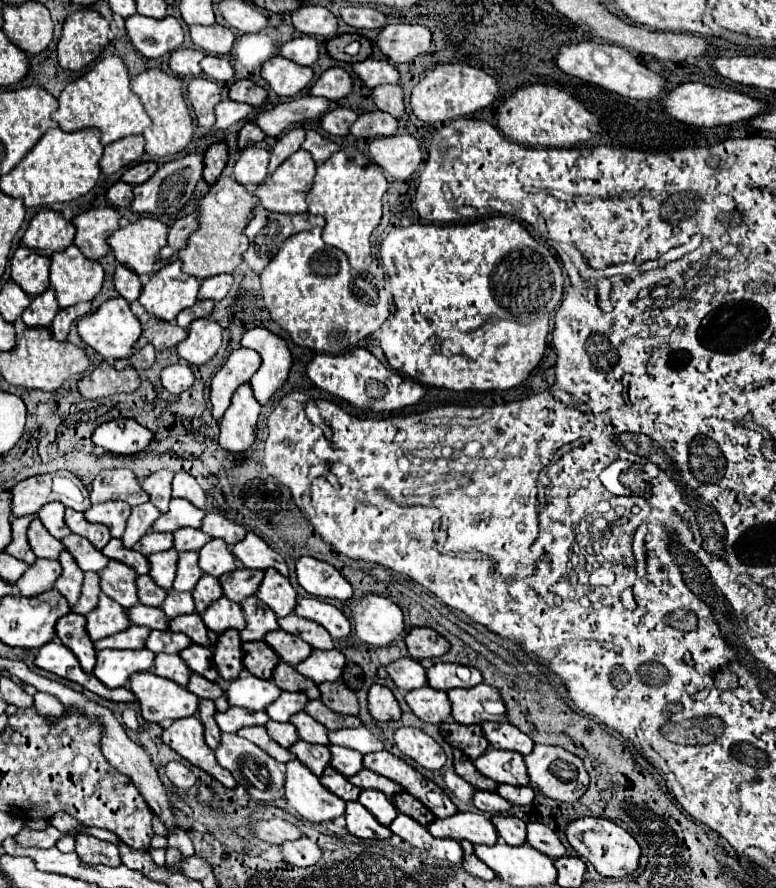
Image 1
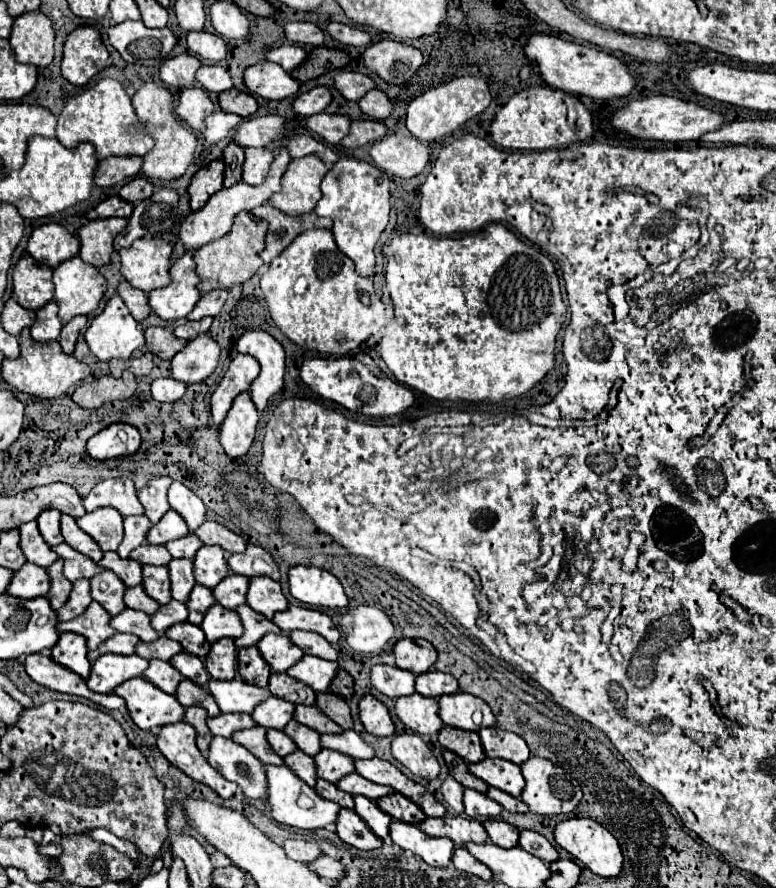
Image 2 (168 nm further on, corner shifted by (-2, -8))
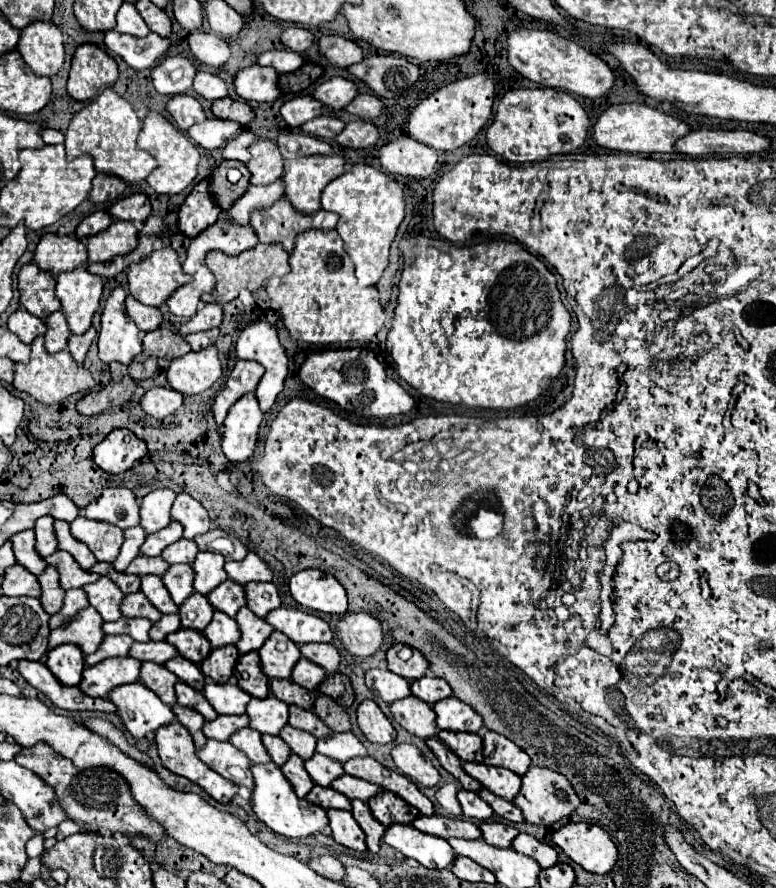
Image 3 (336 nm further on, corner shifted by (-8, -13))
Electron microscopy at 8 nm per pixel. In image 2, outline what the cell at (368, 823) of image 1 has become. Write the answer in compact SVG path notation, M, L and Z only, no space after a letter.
M341 809L335 825L337 825L339 839L357 849L369 851L369 849L381 847L381 843L383 843L383 841L375 839L375 835L371 835L371 831L367 831L367 825L363 823L363 819L359 819L359 815L355 815L353 809Z

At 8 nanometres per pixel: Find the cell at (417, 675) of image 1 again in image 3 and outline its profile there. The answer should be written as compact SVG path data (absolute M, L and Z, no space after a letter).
M369 670L365 674L365 684L371 688L383 702L393 704L401 698L411 696L409 692L409 680L393 674L391 670Z

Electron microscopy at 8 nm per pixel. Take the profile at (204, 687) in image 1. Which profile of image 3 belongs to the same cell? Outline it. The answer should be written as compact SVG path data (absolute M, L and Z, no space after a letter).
M177 682L175 692L177 692L177 704L183 704L187 708L193 708L193 710L201 712L205 716L205 720L215 720L219 716L215 712L215 708L205 700L205 696L201 692L197 692L195 688L189 688L189 684Z

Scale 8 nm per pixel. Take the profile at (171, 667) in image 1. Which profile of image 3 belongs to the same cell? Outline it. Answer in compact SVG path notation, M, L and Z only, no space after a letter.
M143 662L141 668L141 682L151 688L165 704L175 704L175 684L177 676L169 672L165 666L155 662Z

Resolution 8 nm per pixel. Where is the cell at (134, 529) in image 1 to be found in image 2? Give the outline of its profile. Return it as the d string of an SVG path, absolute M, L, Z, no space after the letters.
M141 515L141 517L127 517L125 519L125 537L123 537L123 541L121 541L119 549L117 549L119 557L127 559L129 553L135 547L143 545L145 543L145 535L147 535L149 529L151 529L151 521L145 515Z

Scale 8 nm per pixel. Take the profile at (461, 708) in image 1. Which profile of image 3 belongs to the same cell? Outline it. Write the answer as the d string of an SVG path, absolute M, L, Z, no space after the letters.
M445 698L433 704L437 714L437 726L441 730L453 732L479 732L483 728L483 718L469 704L457 698Z

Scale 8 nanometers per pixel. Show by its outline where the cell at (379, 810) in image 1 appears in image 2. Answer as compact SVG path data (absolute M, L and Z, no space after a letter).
M355 795L353 801L355 801L355 813L365 821L365 825L367 825L379 839L389 837L391 817L389 817L387 813L383 813L383 811L375 805L375 801L371 801L371 799L367 799L367 797Z

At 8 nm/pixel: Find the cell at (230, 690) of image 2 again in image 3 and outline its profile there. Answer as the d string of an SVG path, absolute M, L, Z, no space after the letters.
M207 682L203 688L203 696L219 714L243 714L251 696L243 692L237 684L213 684Z

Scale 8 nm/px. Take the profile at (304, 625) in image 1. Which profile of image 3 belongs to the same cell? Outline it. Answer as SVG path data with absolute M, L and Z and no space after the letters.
M303 644L303 646L299 646L299 650L305 658L319 664L329 674L337 672L337 668L339 668L339 650L333 644Z

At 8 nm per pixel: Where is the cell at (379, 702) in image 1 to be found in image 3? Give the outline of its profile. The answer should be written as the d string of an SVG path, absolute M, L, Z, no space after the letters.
M363 700L359 704L357 724L359 724L359 728L363 730L363 734L367 736L369 742L387 744L387 742L393 742L395 736L397 736L389 718L381 712L381 708L373 700Z

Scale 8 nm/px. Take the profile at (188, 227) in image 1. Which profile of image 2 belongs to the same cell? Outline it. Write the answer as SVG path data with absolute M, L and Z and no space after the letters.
M281 149L281 151L277 153L275 161L271 163L271 169L269 169L269 173L267 173L267 177L265 177L265 181L263 181L261 185L247 185L247 183L241 181L241 183L237 183L237 185L233 185L233 187L229 187L229 189L223 187L221 191L217 191L217 193L207 201L207 205L205 205L203 209L199 209L199 211L195 211L195 213L189 213L189 215L183 219L181 231L179 231L179 239L183 241L185 249L197 249L197 247L201 247L201 245L205 245L205 243L209 243L209 241L215 241L215 239L227 235L227 233L231 231L231 227L233 227L233 219L235 219L241 211L251 211L253 207L263 205L273 193L281 191L281 177L283 177L289 161L291 161L291 157L287 155L287 149Z

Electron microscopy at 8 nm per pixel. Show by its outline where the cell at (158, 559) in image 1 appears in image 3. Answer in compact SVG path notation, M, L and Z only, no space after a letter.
M143 576L141 578L141 592L149 598L149 602L163 614L179 612L179 606L171 600L161 576Z

